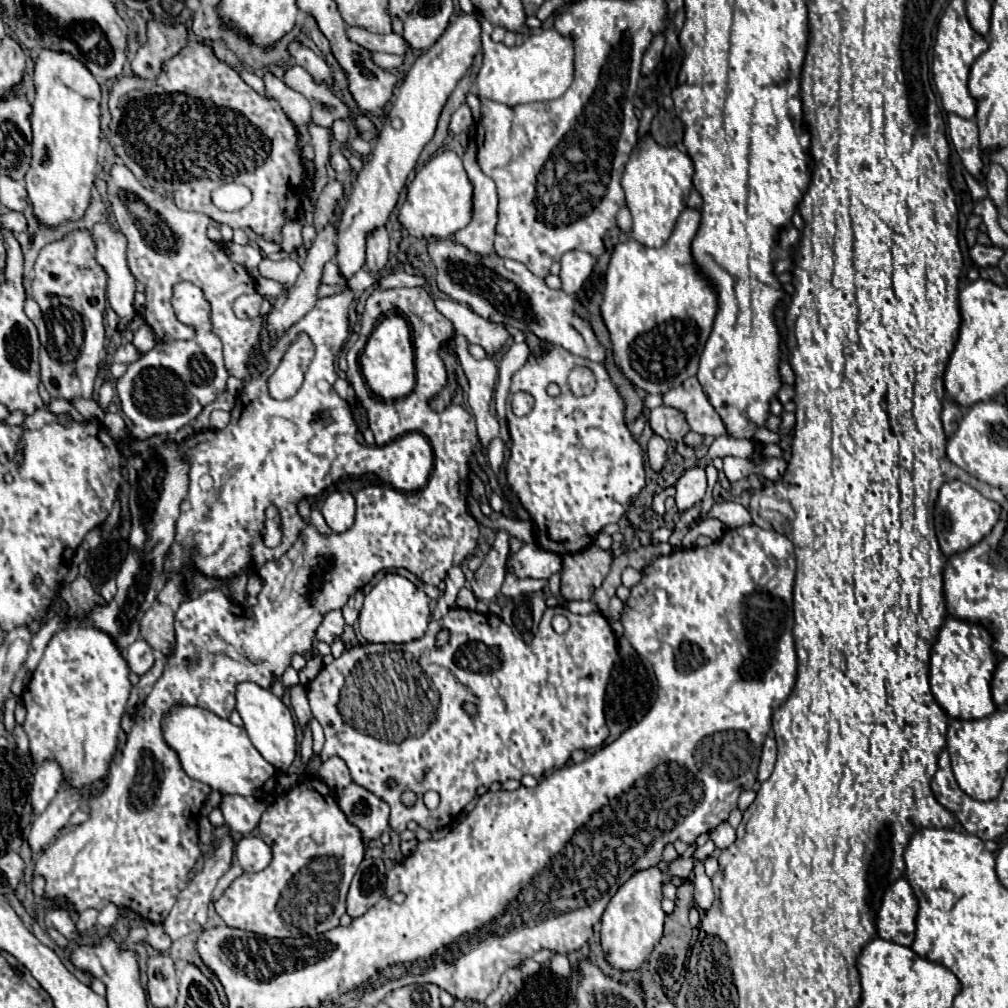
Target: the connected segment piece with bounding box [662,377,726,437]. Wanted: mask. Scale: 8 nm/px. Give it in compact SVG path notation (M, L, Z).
M690 377L682 385L670 389L666 395L662 395L662 399L666 407L674 407L686 415L686 421L694 433L712 437L726 433L720 415L708 403L696 377Z

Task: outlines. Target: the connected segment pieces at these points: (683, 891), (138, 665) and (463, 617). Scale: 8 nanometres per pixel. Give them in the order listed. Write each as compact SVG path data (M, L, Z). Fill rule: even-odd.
M686 879L678 887L676 909L666 917L664 935L650 953L650 967L658 973L664 985L674 985L684 971L686 953L690 947L692 927L688 923L688 911L694 907L694 885Z
M144 639L134 641L134 643L126 649L126 663L128 663L128 667L130 667L134 673L144 675L144 673L154 665L152 647L150 647Z
M452 607L442 619L432 619L428 629L426 629L426 635L422 635L422 639L416 639L414 643L400 643L398 647L394 647L394 643L364 643L364 645L356 645L356 647L350 647L350 651L344 651L330 665L324 665L318 671L318 675L306 687L306 695L308 695L308 701L310 701L312 715L322 725L324 735L326 735L326 743L324 743L324 749L320 753L320 761L326 761L326 759L338 755L348 765L354 783L358 783L360 787L372 791L374 795L378 795L382 801L386 801L390 805L390 827L396 833L402 833L406 829L408 821L416 821L420 827L424 827L428 831L436 831L440 827L448 827L454 821L454 817L458 817L460 811L472 801L472 797L474 797L478 787L482 787L482 785L490 787L494 781L504 783L508 779L522 779L524 775L534 775L536 779L542 779L544 773L548 773L552 769L560 769L570 759L572 751L576 751L576 749L586 751L586 749L600 747L604 743L604 739L608 737L608 727L606 727L606 719L604 719L604 693L606 693L606 683L608 683L608 677L610 677L610 671L612 671L616 659L618 659L616 637L614 637L614 633L610 629L610 623L606 621L606 617L602 613L574 615L564 607L546 609L546 615L542 617L542 623L538 625L538 631L534 635L532 645L526 645L520 637L516 637L512 633L512 629L506 623L502 623L500 617L496 617L492 613L482 615L482 613L476 613L476 611ZM556 613L566 615L568 621L570 621L570 629L564 635L558 635L550 625L550 621L552 621L552 617ZM442 627L450 629L452 637L450 637L450 641L448 641L448 645L444 649L436 649L434 647L434 639L436 639L436 633ZM466 701L476 705L476 709L478 709L476 717L466 713L466 709L464 709ZM388 777L394 777L398 781L396 789L390 789L386 785ZM430 789L438 791L438 795L440 795L440 805L438 805L436 811L430 811L430 809L426 809L422 805L422 795L426 791L430 791ZM404 791L416 793L416 803L412 807L406 807L402 803L400 797L402 797Z

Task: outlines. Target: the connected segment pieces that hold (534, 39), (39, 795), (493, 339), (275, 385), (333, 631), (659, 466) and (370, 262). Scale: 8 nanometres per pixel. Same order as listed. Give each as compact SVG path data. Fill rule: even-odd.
M480 17L482 27L482 69L476 77L478 97L486 97L504 105L520 105L532 101L550 101L560 97L572 83L574 77L574 43L570 37L560 35L556 29L546 29L538 35L530 35L520 47L506 47L494 43L490 37L491 24Z
M44 761L38 767L38 773L34 775L34 783L32 783L32 809L36 815L40 815L50 801L54 799L58 787L62 785L62 771L54 761Z
M438 299L436 309L454 325L454 331L458 335L464 335L470 343L480 345L488 355L496 355L506 347L510 333L504 323L482 319L470 307L460 305L452 299Z
M298 333L286 349L278 369L268 382L270 395L276 400L289 398L297 393L304 380L304 371L314 357L314 345L306 333Z
M328 611L316 631L316 639L318 641L326 641L326 643L334 643L336 637L340 637L344 631L344 619L342 619L342 611Z
M652 435L652 439L648 441L646 455L648 455L650 467L652 467L656 473L660 473L660 471L664 469L666 461L668 461L668 453L666 453L666 451L668 451L666 441L664 441L662 437L658 437L658 435Z
M384 227L374 229L366 241L366 269L380 273L388 263L388 233Z

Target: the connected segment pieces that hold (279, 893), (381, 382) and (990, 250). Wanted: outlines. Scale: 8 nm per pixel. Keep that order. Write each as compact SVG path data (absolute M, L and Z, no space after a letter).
M304 781L292 787L286 795L276 799L262 813L262 819L258 823L258 833L272 847L270 865L258 871L254 877L246 877L246 873L242 873L238 879L234 879L230 887L222 893L222 897L214 901L216 913L230 927L278 939L302 937L304 933L308 933L308 927L316 929L316 933L334 929L340 917L346 913L346 893L364 857L364 843L360 831L346 821L330 789L322 781Z
M388 315L376 325L360 355L360 369L372 395L380 397L382 401L402 399L414 389L414 349L404 317Z
M972 245L970 247L970 257L978 267L996 267L1004 249L1000 247L984 247L984 245Z

